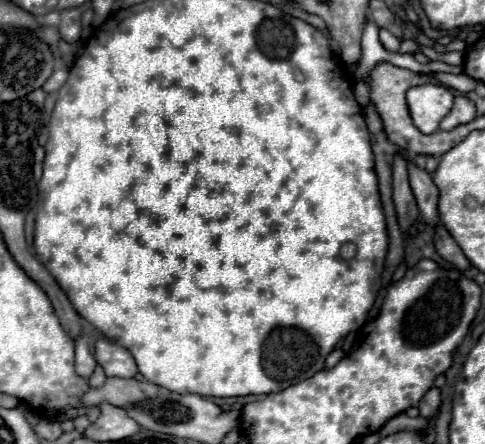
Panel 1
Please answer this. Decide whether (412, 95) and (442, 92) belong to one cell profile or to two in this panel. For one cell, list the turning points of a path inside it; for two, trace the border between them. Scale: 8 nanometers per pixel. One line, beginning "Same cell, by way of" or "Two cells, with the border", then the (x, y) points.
Same cell, by way of (427, 92)

